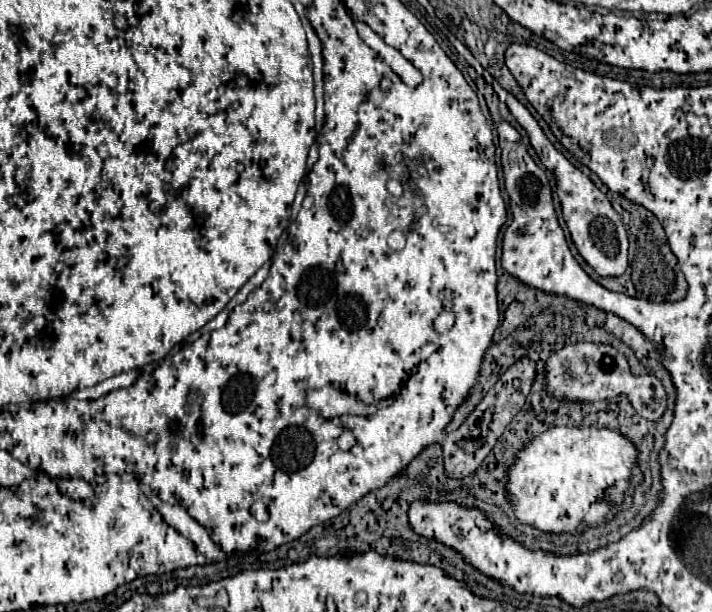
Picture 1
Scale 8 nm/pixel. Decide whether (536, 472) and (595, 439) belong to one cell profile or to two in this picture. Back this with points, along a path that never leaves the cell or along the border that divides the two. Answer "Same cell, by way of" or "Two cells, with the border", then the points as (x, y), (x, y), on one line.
Same cell, by way of (542, 469)

